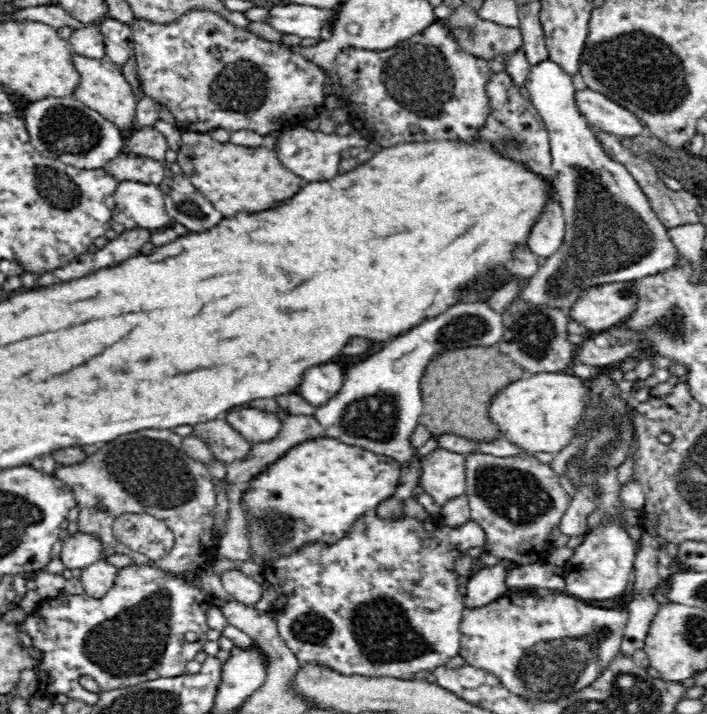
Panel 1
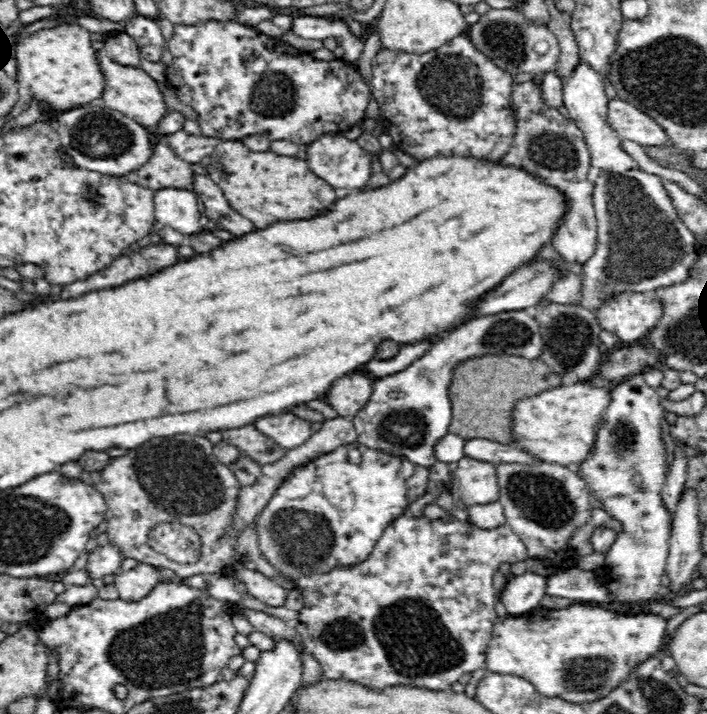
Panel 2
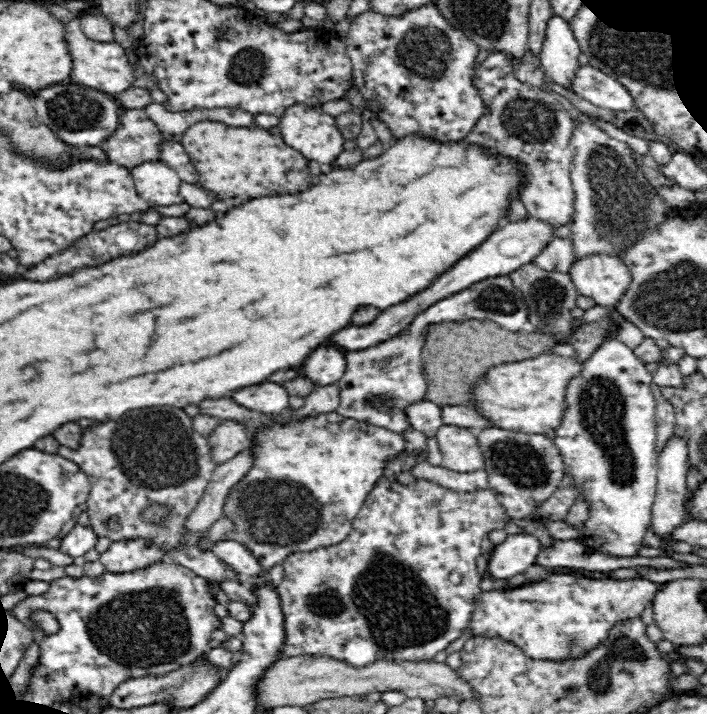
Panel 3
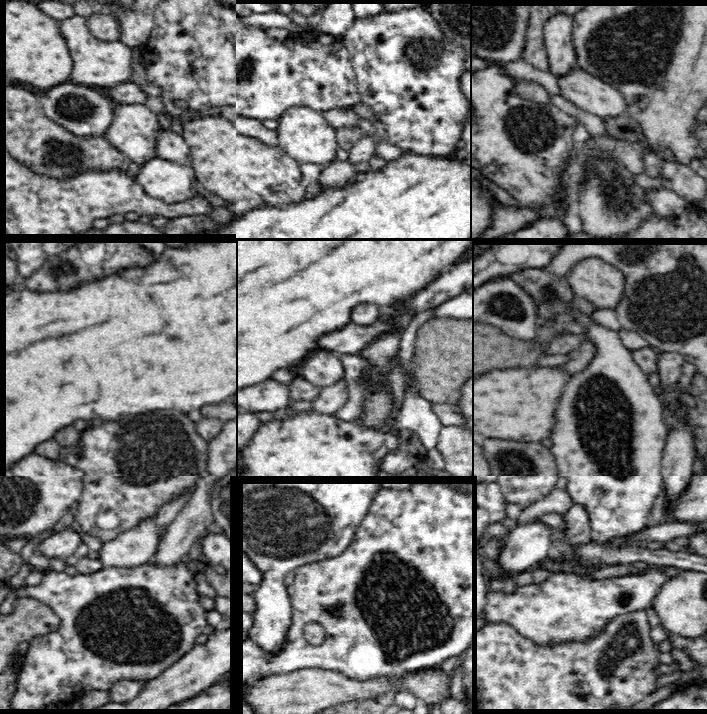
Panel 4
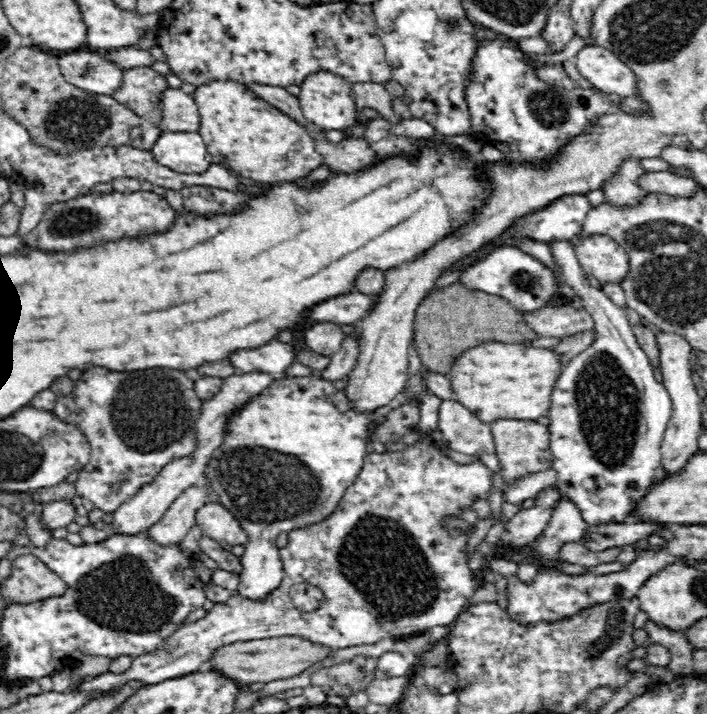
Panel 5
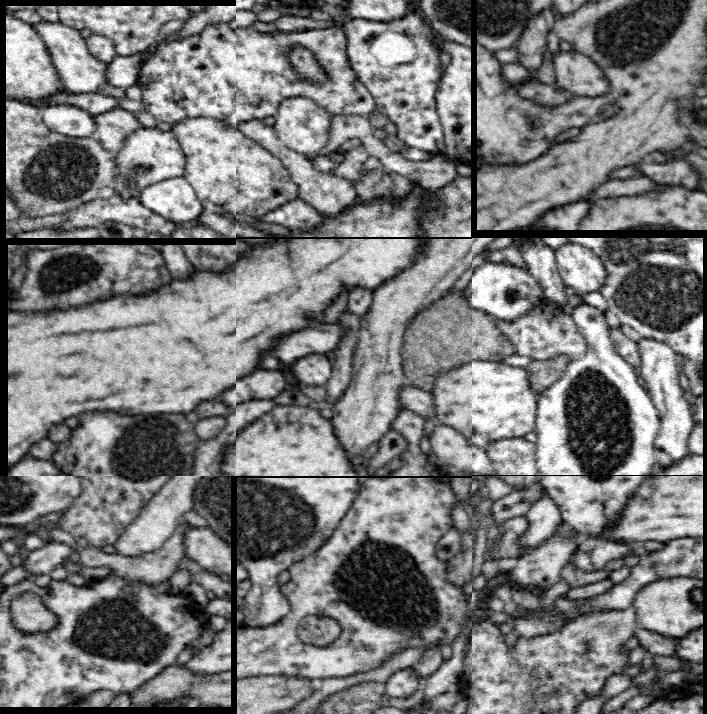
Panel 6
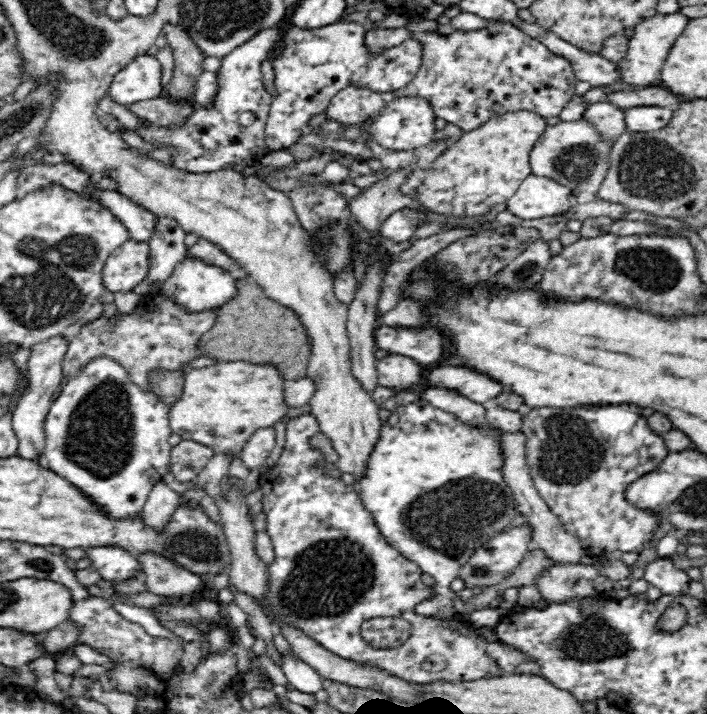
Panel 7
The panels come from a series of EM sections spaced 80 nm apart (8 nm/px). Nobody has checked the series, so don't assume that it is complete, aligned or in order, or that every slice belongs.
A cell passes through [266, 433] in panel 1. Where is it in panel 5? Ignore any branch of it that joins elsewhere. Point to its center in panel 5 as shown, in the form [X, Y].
[274, 358]

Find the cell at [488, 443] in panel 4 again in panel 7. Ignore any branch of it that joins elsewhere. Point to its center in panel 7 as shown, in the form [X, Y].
[186, 460]

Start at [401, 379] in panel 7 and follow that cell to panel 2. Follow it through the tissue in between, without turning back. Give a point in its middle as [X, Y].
[350, 395]

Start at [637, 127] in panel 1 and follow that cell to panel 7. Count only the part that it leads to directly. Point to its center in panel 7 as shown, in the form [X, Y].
[142, 80]

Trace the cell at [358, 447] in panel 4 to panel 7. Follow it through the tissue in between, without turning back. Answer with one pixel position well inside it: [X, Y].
[435, 488]

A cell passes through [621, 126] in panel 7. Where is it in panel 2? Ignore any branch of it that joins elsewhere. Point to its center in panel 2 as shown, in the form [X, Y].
[166, 169]

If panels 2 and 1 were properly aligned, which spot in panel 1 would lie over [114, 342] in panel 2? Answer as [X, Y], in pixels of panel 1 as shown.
[80, 337]

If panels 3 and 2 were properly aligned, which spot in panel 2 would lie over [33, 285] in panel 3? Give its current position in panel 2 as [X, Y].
[54, 310]

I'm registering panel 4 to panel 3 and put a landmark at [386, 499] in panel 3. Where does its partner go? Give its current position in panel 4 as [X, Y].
[393, 506]

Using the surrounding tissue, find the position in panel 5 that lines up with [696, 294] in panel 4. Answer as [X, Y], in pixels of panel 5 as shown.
[706, 279]

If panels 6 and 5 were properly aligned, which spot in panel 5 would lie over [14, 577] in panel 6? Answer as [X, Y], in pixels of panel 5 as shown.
[16, 540]

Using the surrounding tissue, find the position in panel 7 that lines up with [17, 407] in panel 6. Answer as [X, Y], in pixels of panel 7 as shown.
[697, 400]

